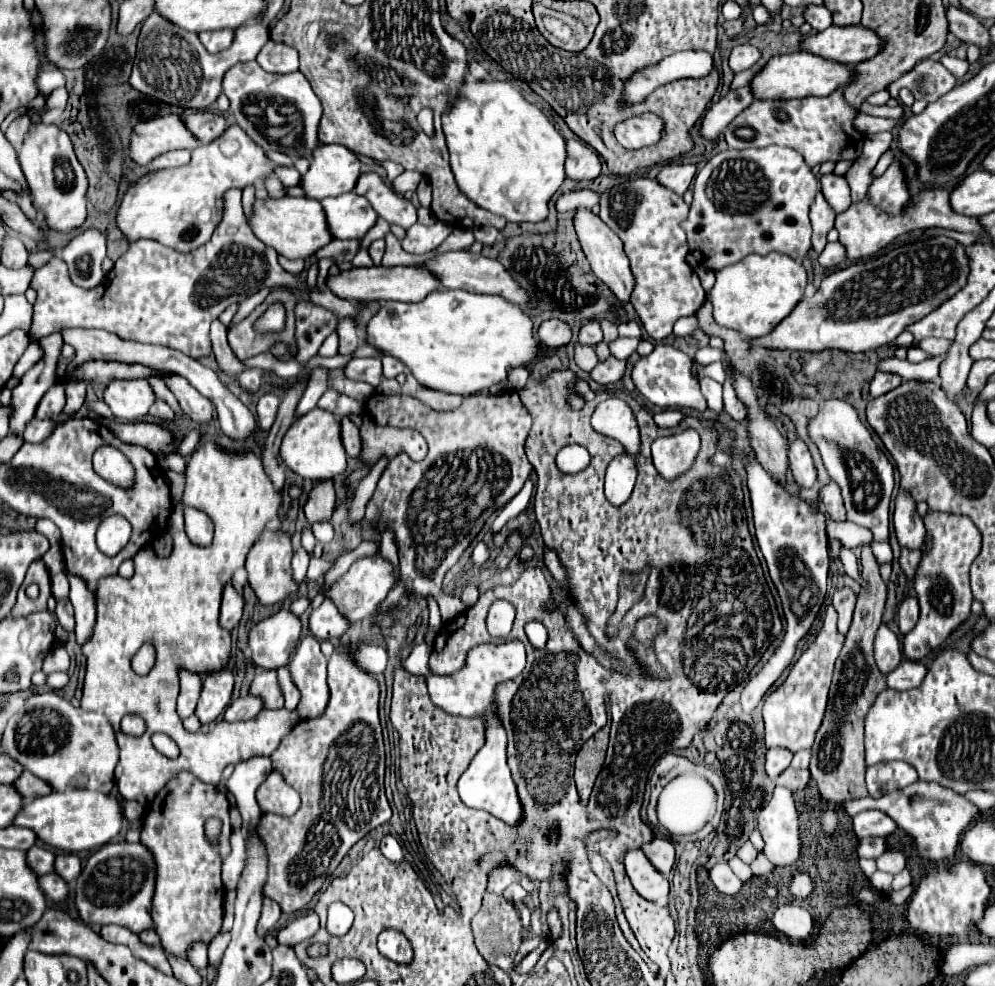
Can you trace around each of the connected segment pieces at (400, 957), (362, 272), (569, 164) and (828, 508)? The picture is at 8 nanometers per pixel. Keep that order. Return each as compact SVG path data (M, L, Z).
M387 929L379 935L379 943L377 943L379 951L389 957L391 961L395 963L409 963L413 959L413 951L411 951L411 945L409 941L399 933L399 931L393 931L393 929Z
M373 265L369 269L347 269L339 271L337 275L327 277L327 289L341 299L363 303L363 301L423 301L427 293L435 291L439 281L419 267L383 267Z
M579 139L567 141L565 173L573 181L591 181L601 173L599 155Z
M829 481L827 485L819 487L819 501L821 501L823 511L833 521L845 521L845 507L843 507L839 485L835 481Z

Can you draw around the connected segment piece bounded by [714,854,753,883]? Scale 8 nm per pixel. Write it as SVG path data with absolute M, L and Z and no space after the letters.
M736 854L735 857L729 862L716 864L714 867L717 867L717 865L721 865L721 867L727 867L727 869L729 869L733 875L737 875L737 879L739 879L741 883L745 883L753 876L751 873L750 864L751 863L745 863L745 861L741 861Z

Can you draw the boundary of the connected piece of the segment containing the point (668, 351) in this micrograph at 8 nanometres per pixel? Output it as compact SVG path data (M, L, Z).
M659 343L659 345L655 345L651 355L641 357L637 361L637 365L633 367L633 383L657 407L667 409L667 407L677 405L677 407L691 407L691 409L703 411L703 409L707 409L707 403L699 389L697 377L691 373L691 363L693 361L683 351L679 351L671 345Z

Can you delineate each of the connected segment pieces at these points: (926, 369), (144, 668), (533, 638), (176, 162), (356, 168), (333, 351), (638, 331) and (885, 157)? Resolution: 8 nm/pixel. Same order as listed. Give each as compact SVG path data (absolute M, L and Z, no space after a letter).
M943 355L939 357L929 357L921 363L909 363L909 361L899 361L897 357L889 357L879 363L879 369L891 371L901 375L903 379L915 379L915 381L937 381L939 379L939 369L943 363Z
M146 643L134 655L131 661L132 669L139 675L146 675L153 667L156 659L154 647Z
M531 621L531 623L527 623L525 631L527 631L529 641L531 641L535 647L543 647L543 645L545 645L545 641L547 641L547 631L545 631L545 627L543 627L541 623Z
M177 149L177 151L167 151L159 157L155 157L151 161L153 169L167 169L167 167L181 167L187 165L191 159L191 151L189 149Z
M323 145L313 151L311 165L301 177L301 189L309 199L325 199L353 191L361 173L359 159L343 145Z
M333 333L331 337L327 337L319 349L321 357L335 357L339 353L339 345L337 345L337 333Z
M636 321L621 322L617 326L620 337L638 337L642 336L642 328Z
M887 149L887 151L881 155L881 159L877 161L877 165L875 165L875 169L873 169L873 177L879 177L879 175L891 165L891 161L893 161L893 151Z

